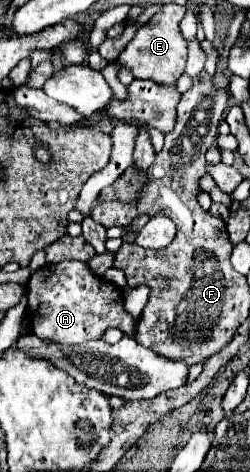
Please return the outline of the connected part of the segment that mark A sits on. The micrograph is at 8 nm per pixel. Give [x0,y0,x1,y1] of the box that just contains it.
[27,261,137,345]

